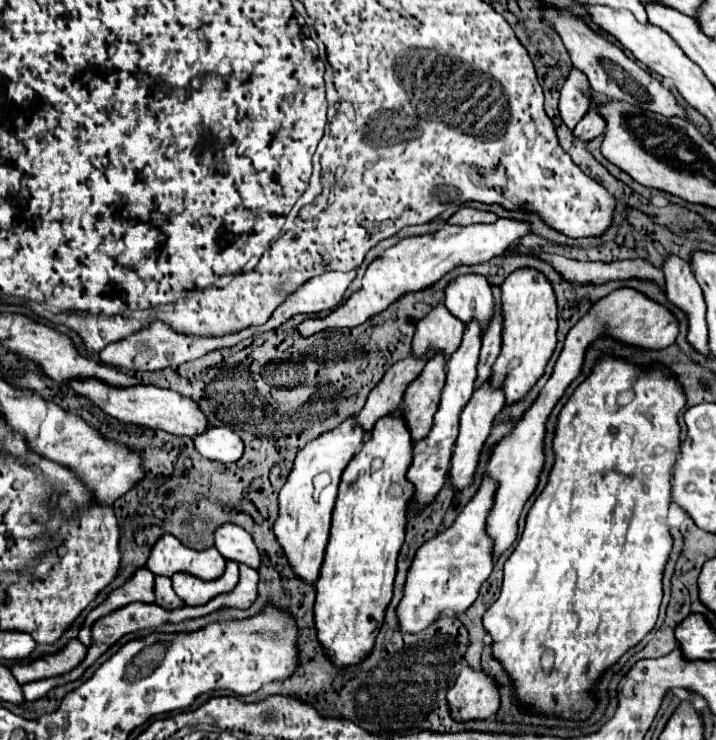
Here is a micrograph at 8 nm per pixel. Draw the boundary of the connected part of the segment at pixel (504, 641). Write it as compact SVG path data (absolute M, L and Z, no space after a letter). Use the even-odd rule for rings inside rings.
M603 357L593 373L579 385L579 389L571 395L567 405L563 407L559 421L557 421L557 431L553 439L553 449L555 449L555 465L549 473L549 483L541 491L541 495L535 499L527 521L525 521L525 531L521 535L521 541L517 543L515 551L511 557L505 561L505 579L501 587L499 599L485 611L483 615L483 627L487 635L491 635L493 643L493 659L501 663L505 673L509 675L511 687L513 687L513 697L515 703L521 709L527 709L531 713L541 713L541 715L559 715L563 719L575 719L575 721L585 721L593 709L597 707L597 699L593 695L599 679L603 673L613 667L623 653L627 653L631 647L635 647L653 627L659 615L659 605L663 597L661 589L661 577L663 569L671 551L671 535L667 527L667 511L671 503L671 469L677 459L675 451L679 447L679 423L677 423L677 413L685 407L685 393L681 385L677 383L675 377L667 373L665 367L651 367L649 371L641 371L637 367L631 367L623 359L613 359L613 357ZM621 395L631 395L627 403L619 403ZM545 651L555 653L555 669L551 675L545 675L541 671L541 655Z

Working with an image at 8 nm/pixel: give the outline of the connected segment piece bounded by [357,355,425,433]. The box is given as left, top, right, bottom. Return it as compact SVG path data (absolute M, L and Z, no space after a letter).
M413 355L395 363L385 373L381 383L371 391L363 411L357 415L357 427L361 427L365 433L371 433L379 419L393 415L403 401L405 389L409 387L411 381L419 377L423 367L425 367L425 359Z

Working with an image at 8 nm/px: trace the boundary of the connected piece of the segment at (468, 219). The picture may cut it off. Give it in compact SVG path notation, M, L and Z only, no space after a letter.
M461 207L447 223L451 223L451 225L473 225L473 223L495 223L495 221L497 221L497 215L491 211Z

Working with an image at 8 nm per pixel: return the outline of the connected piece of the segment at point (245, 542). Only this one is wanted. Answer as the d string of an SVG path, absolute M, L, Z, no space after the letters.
M233 523L219 527L215 531L215 547L227 561L235 561L235 563L241 563L241 565L247 565L247 567L259 571L261 557L259 557L259 551L257 551L251 535L245 529L241 529Z

